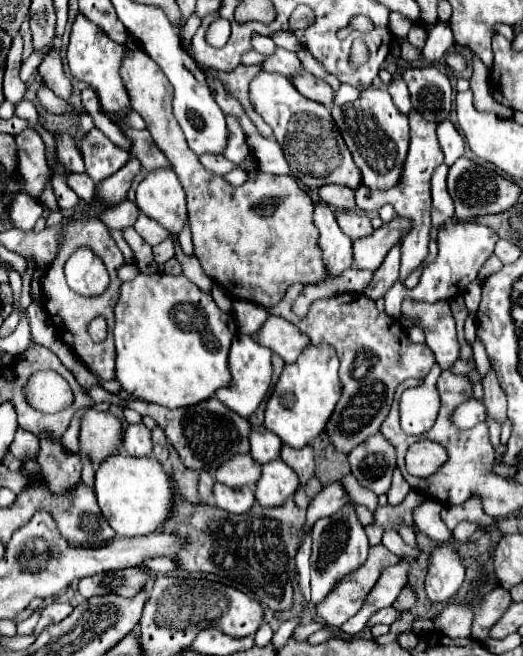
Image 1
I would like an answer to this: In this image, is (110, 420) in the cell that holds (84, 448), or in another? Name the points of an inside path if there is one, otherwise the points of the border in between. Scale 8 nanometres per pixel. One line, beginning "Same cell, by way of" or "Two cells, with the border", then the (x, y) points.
Same cell, by way of (102, 436)

